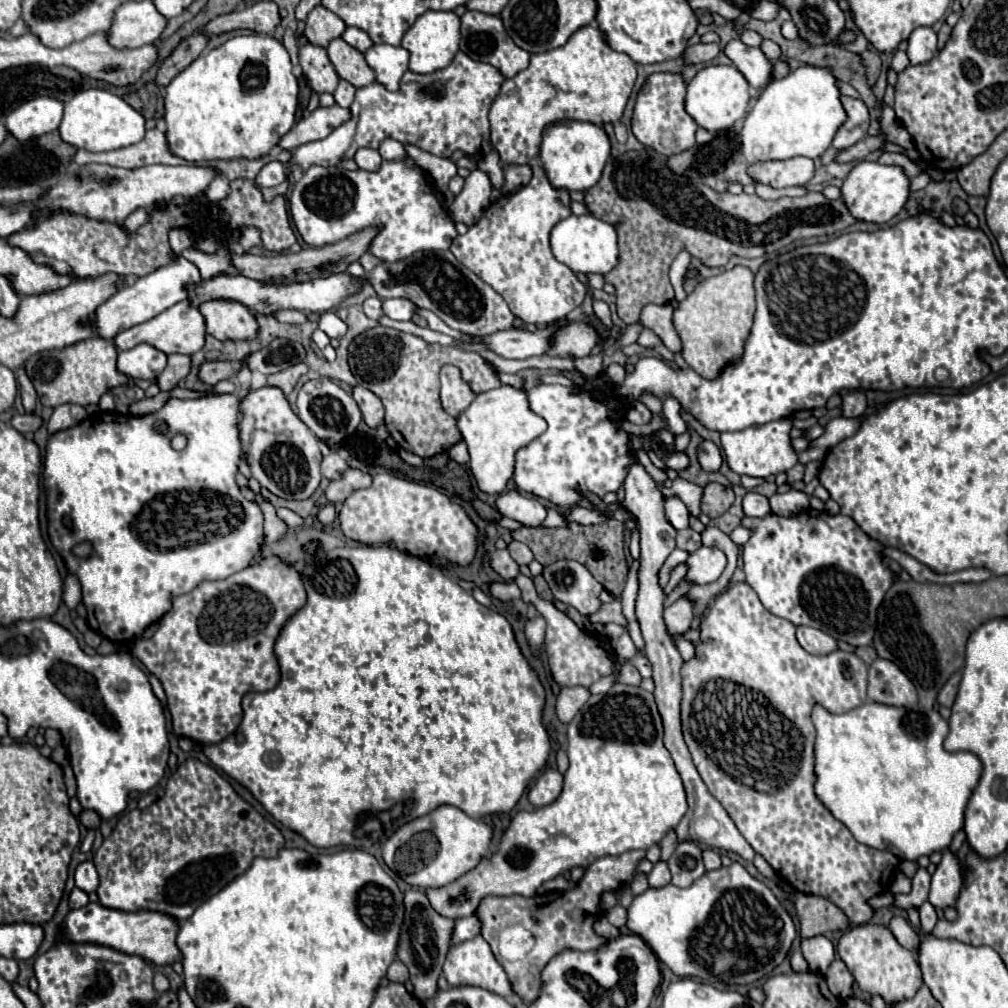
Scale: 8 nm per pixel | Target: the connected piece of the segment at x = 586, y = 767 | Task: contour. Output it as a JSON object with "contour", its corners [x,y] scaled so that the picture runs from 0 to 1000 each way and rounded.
{"contour":[[[611,677],[601,688],[585,690],[585,694],[563,718],[565,762],[560,768],[560,784],[556,792],[530,806],[514,806],[490,847],[482,849],[470,863],[456,869],[452,875],[446,875],[438,881],[425,881],[423,889],[429,901],[448,913],[468,909],[476,891],[484,887],[530,889],[538,875],[548,873],[569,859],[581,861],[589,853],[603,847],[609,849],[629,841],[641,843],[649,837],[655,837],[657,831],[669,823],[683,806],[677,772],[663,742],[657,736],[657,730],[657,710],[651,702],[647,687],[641,687],[635,681]]]}

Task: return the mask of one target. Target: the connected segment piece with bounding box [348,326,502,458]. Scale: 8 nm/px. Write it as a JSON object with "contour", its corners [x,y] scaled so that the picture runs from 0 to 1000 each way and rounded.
{"contour":[[[373,323],[353,333],[347,341],[345,359],[355,381],[379,397],[383,405],[381,419],[393,440],[417,454],[429,454],[458,437],[452,417],[442,411],[438,402],[436,370],[438,363],[450,361],[456,365],[458,377],[462,377],[470,389],[498,383],[492,367],[478,353],[438,341],[425,341],[411,331],[401,331],[383,323]]]}

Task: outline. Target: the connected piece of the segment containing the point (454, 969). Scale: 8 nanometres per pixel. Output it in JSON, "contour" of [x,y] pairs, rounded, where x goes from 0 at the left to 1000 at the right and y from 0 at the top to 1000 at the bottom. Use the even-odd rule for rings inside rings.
{"contour":[[[478,929],[446,938],[440,954],[440,970],[446,978],[474,978],[496,988],[512,986],[500,960]]]}

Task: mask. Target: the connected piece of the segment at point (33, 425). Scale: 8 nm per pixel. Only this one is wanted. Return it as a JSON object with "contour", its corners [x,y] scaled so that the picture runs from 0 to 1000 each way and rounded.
{"contour":[[[18,411],[18,413],[14,413],[12,415],[12,419],[10,419],[18,429],[22,429],[22,431],[26,431],[26,429],[36,429],[40,423],[44,423],[46,419],[44,419],[44,415],[42,413],[38,413],[38,411]]]}

